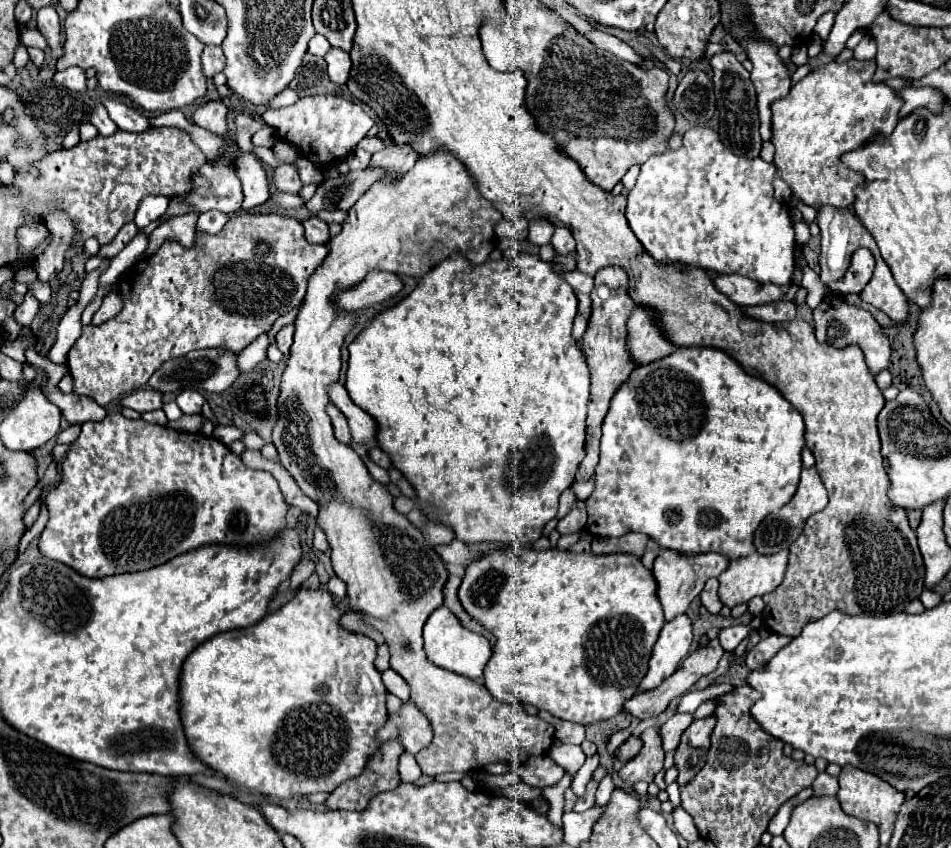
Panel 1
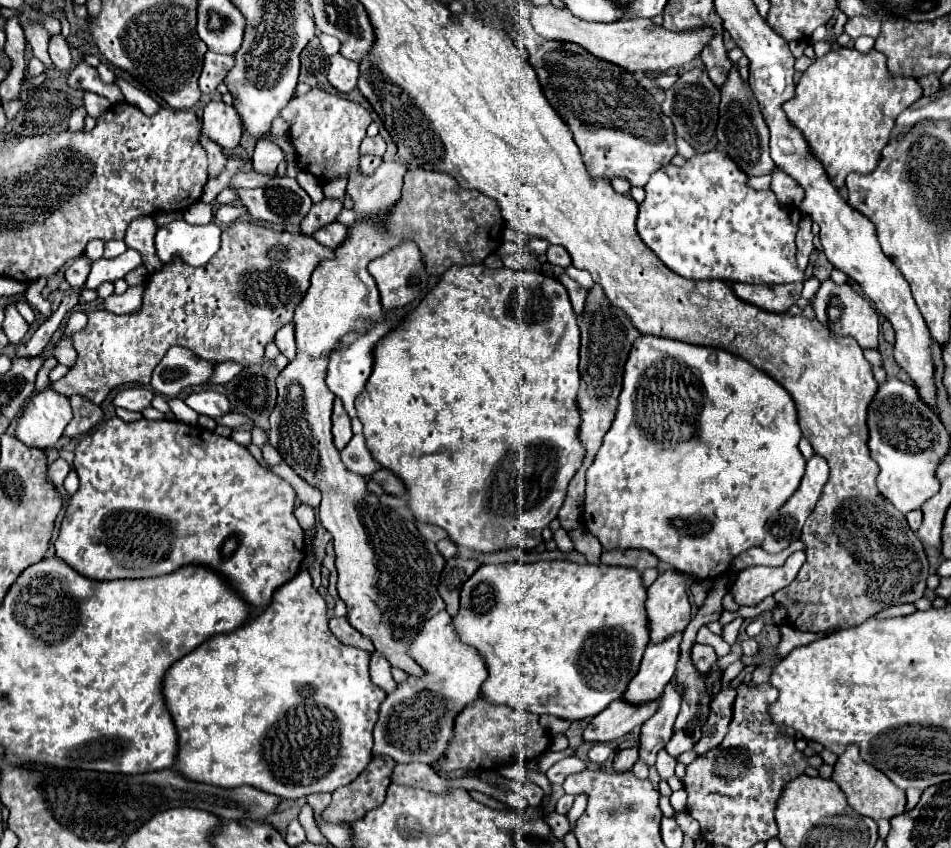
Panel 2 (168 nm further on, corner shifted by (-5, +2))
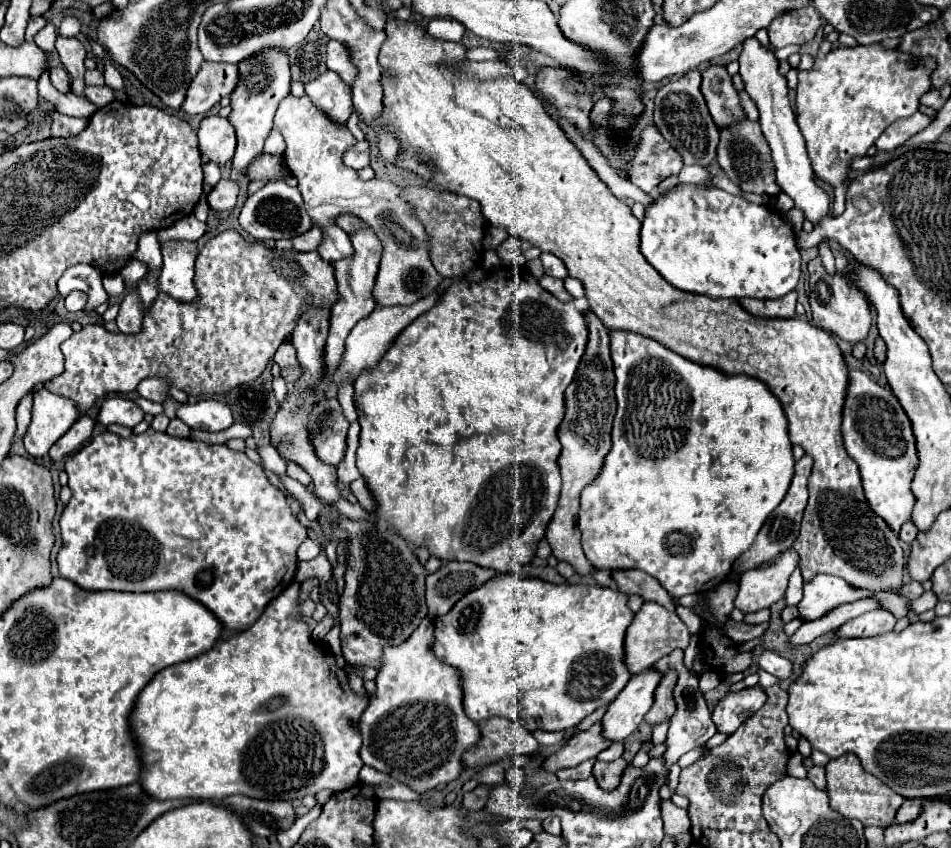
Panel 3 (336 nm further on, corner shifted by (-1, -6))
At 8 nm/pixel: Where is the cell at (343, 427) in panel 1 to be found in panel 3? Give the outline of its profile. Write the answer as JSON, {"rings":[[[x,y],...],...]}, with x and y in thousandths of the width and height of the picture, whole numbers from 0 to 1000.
{"rings":[[[338,469],[335,476],[331,476],[331,483],[327,483],[323,498],[323,507],[335,542],[346,550],[354,550],[363,538],[367,507],[367,498],[361,491],[354,469]]]}

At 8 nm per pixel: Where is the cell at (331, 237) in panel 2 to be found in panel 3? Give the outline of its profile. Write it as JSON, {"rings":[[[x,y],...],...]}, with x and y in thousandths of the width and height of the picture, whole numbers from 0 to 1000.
{"rings":[[[344,267],[340,269],[340,285],[338,290],[333,292],[333,297],[338,300],[340,307],[344,309],[354,309],[354,307],[361,307],[361,304],[369,304],[371,302],[371,290],[369,290],[369,283],[367,278],[356,269],[356,267]]]}

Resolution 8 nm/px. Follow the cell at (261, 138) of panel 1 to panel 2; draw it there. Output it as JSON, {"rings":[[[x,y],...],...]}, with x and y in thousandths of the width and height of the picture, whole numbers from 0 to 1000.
{"rings":[[[279,163],[270,165],[270,172],[268,172],[268,179],[264,186],[268,203],[287,205],[295,189],[298,189],[298,179],[293,177],[293,172],[289,172],[287,167],[283,167]]]}

